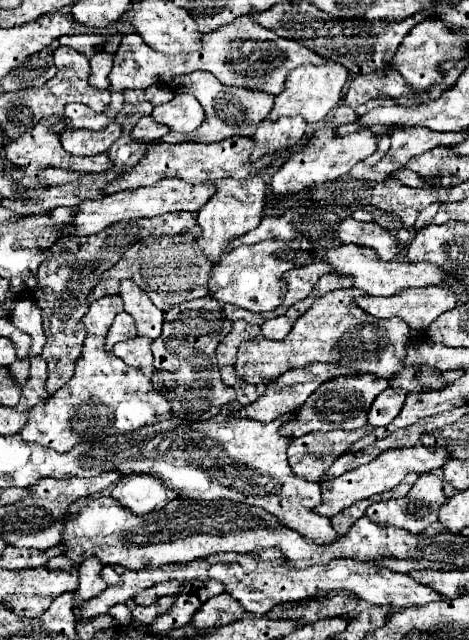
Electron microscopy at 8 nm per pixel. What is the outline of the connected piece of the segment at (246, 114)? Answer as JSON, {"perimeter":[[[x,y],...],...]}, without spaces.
{"perimeter":[[[198,70],[196,76],[192,76],[192,80],[190,80],[190,74],[174,78],[174,90],[192,94],[206,112],[206,118],[196,130],[195,136],[188,134],[188,142],[220,142],[230,136],[254,136],[258,124],[264,118],[268,118],[268,112],[272,110],[272,104],[274,104],[274,96],[268,92],[224,86],[222,82],[218,82],[214,74],[202,72],[202,70]]]}

